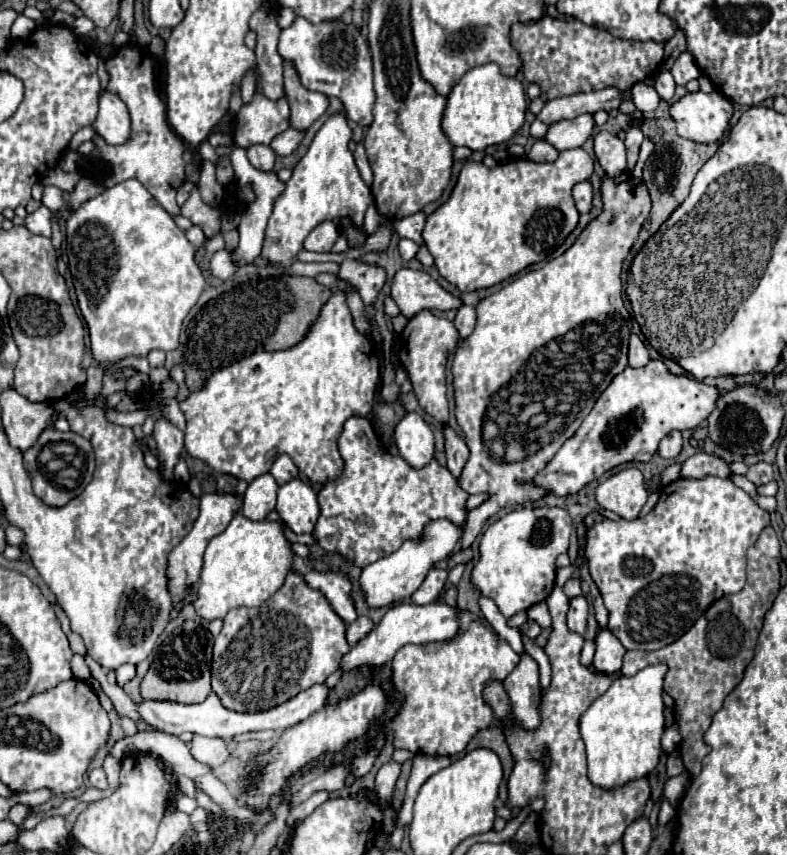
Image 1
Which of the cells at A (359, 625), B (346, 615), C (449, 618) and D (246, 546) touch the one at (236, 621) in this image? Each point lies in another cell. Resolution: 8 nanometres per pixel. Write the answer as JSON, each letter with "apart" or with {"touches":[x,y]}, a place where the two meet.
{"A":{"touches":[345,637]},"B":{"touches":[326,599]},"C":{"touches":[343,657]},"D":{"touches":[263,601]}}

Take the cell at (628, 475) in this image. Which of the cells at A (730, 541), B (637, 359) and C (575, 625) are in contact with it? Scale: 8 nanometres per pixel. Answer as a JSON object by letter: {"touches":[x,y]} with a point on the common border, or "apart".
{"A":{"touches":[629,519]},"B":"apart","C":"apart"}

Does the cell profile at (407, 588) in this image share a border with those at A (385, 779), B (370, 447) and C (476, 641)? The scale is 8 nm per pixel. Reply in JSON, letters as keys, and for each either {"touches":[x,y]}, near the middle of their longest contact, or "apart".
{"A":"apart","B":{"touches":[415,540]},"C":"apart"}

